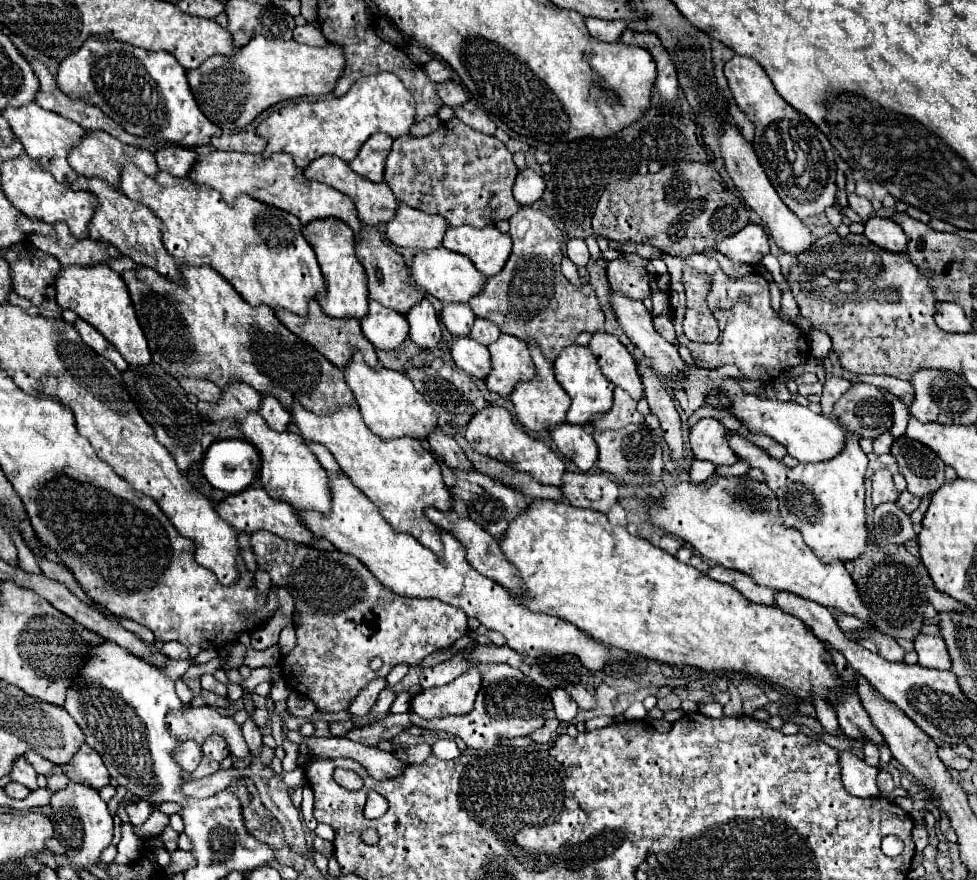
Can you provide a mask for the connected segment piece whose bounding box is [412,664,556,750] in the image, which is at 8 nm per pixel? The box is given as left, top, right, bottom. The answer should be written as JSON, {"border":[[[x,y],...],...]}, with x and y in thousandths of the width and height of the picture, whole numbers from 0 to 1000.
{"border":[[[491,755],[489,761],[493,764],[493,784],[489,789],[489,798],[483,809],[475,814],[456,814],[448,818],[434,818],[430,814],[422,814],[424,823],[436,830],[461,832],[473,839],[479,850],[502,852],[510,848],[510,841],[514,839],[524,841],[524,839],[540,836],[553,825],[557,825],[561,816],[569,814],[561,784],[547,777],[530,759],[524,759],[520,755]]]}

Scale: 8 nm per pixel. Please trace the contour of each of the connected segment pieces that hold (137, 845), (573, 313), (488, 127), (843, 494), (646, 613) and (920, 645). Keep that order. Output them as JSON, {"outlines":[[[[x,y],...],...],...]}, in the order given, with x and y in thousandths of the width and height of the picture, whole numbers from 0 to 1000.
{"outlines":[[[[125,936],[125,955],[121,957],[121,970],[117,982],[139,982],[147,970],[145,955],[135,945],[135,936]]],[[[532,236],[522,248],[520,266],[526,277],[520,298],[512,311],[497,318],[489,336],[483,336],[481,350],[489,361],[504,364],[512,377],[530,382],[538,389],[551,389],[557,405],[567,411],[594,377],[616,375],[618,355],[604,320],[592,327],[573,309],[575,264],[555,239]]],[[[479,116],[475,120],[469,120],[465,123],[465,130],[469,136],[473,136],[477,143],[493,150],[493,152],[499,152],[499,155],[506,155],[508,150],[508,141],[499,134],[499,130],[489,123],[485,116]]],[[[866,491],[864,509],[858,518],[835,527],[817,527],[813,532],[788,520],[776,507],[762,500],[757,493],[747,493],[745,502],[749,511],[768,525],[770,532],[778,532],[784,539],[784,550],[794,559],[798,570],[798,584],[805,598],[821,605],[823,616],[843,636],[843,639],[866,639],[874,636],[884,627],[886,620],[886,586],[884,586],[884,536],[888,530],[888,518],[878,505],[874,491]]],[[[547,568],[520,595],[510,618],[540,670],[540,677],[526,677],[534,689],[585,707],[616,732],[688,757],[764,764],[802,780],[809,786],[805,798],[829,795],[829,786],[845,793],[845,786],[858,780],[843,730],[835,727],[815,700],[807,700],[792,689],[768,684],[749,666],[729,659],[661,611],[645,607],[641,598],[624,595],[616,582],[596,580],[581,570]]],[[[942,720],[936,727],[936,736],[940,741],[940,755],[946,759],[958,759],[958,761],[972,761],[974,750],[970,745],[968,732],[964,723],[948,723]]]]}

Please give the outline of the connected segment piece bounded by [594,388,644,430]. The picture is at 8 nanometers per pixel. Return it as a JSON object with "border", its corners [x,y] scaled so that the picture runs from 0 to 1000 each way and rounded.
{"border":[[[631,441],[628,443],[628,459],[626,466],[618,473],[612,473],[608,477],[608,486],[618,486],[618,489],[633,489],[639,486],[647,480],[659,480],[659,473],[653,470],[651,466],[651,455],[645,452],[643,445]]]}

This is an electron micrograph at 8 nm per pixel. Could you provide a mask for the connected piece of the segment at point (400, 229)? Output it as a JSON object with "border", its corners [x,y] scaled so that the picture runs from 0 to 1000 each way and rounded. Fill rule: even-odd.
{"border":[[[416,232],[405,236],[405,243],[399,252],[393,255],[395,270],[411,282],[428,282],[438,284],[452,277],[452,268],[459,255],[452,245],[430,241]]]}

